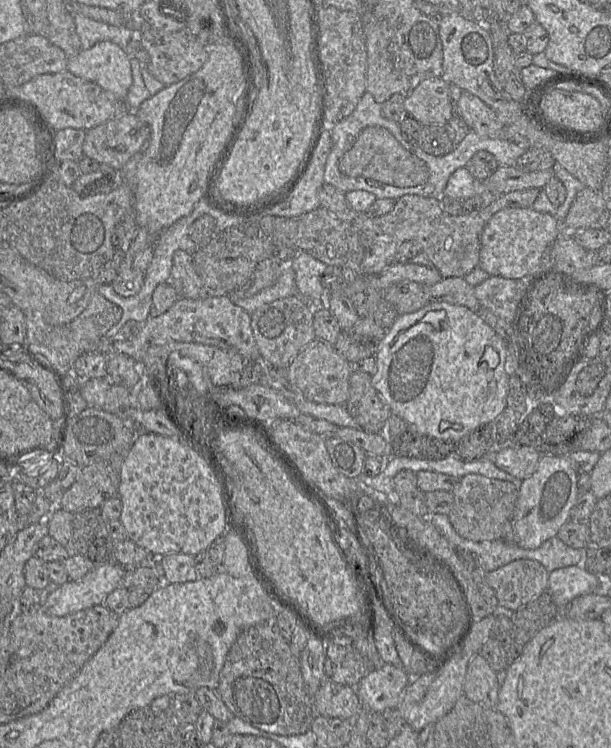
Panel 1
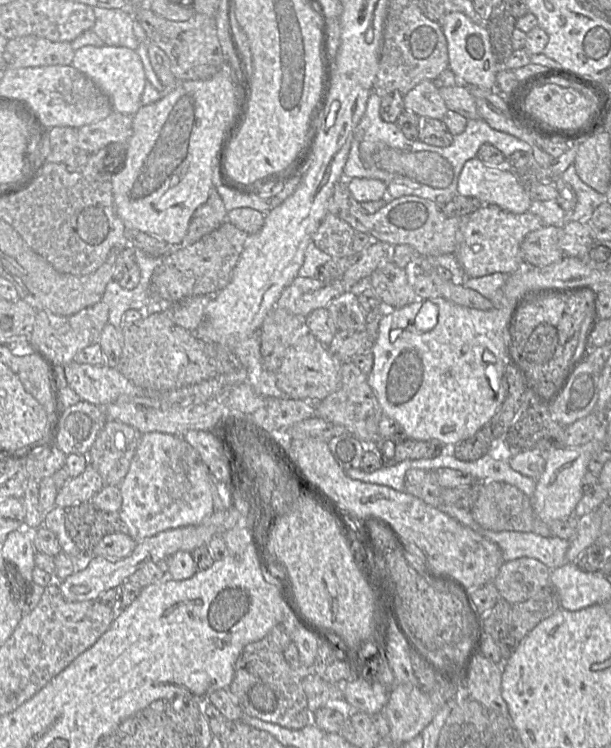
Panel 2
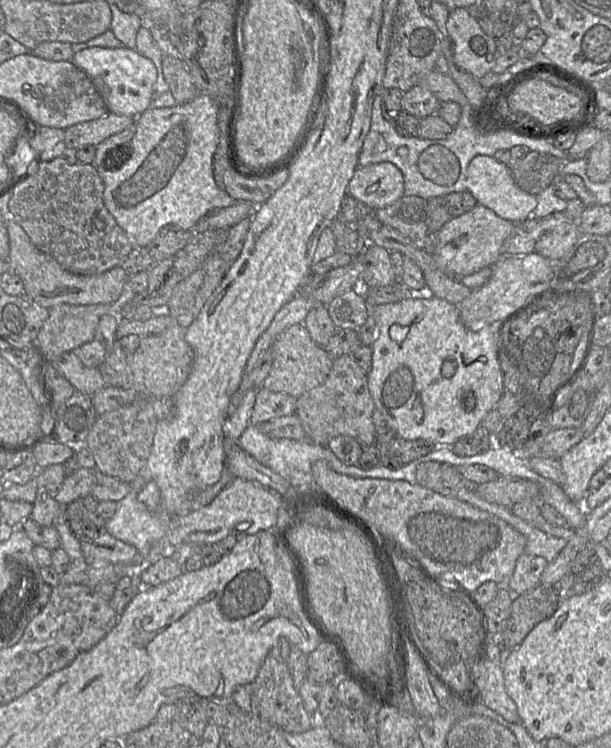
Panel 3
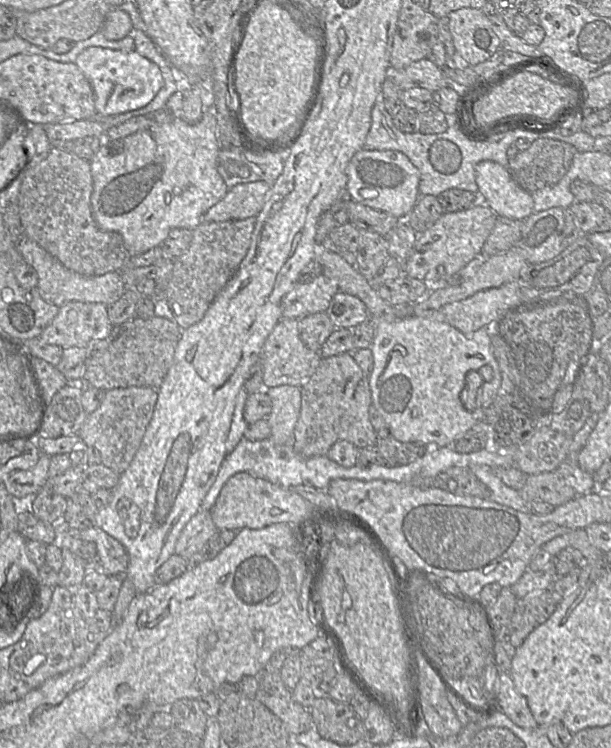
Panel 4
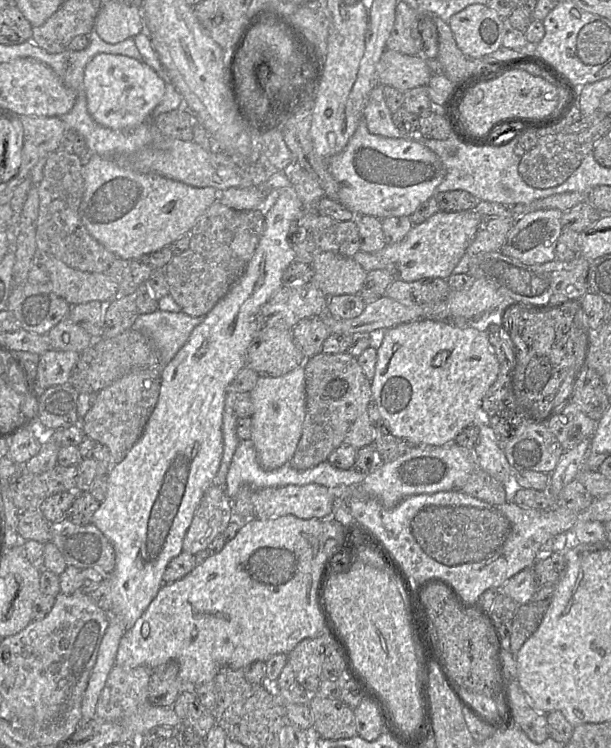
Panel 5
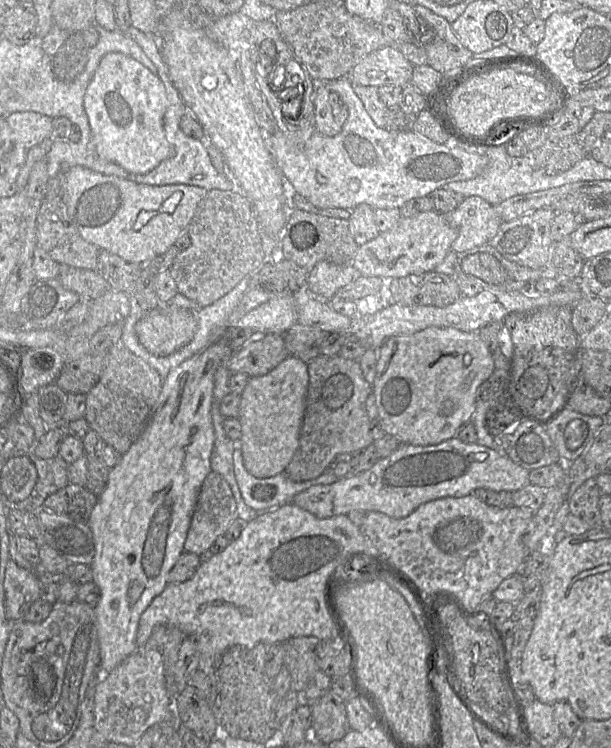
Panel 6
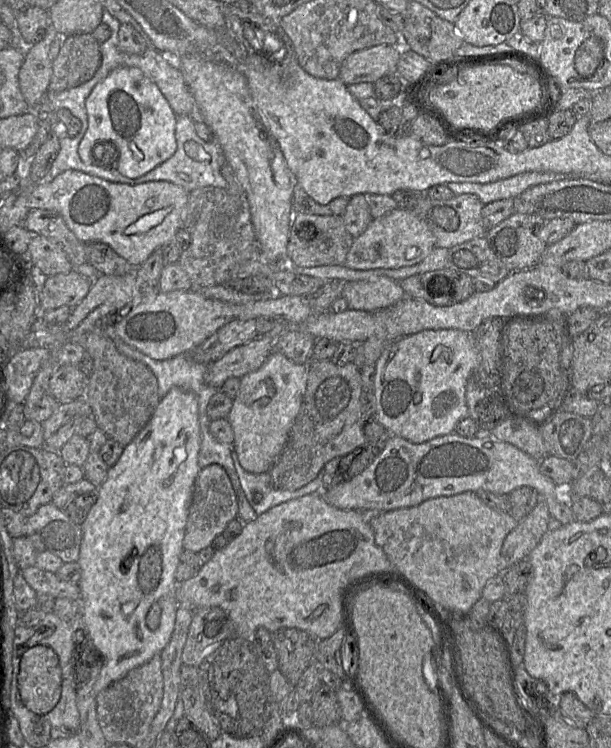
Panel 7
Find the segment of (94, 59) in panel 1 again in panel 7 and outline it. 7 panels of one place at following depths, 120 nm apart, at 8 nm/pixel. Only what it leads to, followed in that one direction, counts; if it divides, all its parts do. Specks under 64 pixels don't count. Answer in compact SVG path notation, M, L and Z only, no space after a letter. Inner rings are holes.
M137 67L114 69L94 87L86 99L86 110L88 127L78 147L86 164L115 167L123 176L135 179L168 160L177 149L177 115L158 86ZM96 152L115 153L115 157L94 161Z

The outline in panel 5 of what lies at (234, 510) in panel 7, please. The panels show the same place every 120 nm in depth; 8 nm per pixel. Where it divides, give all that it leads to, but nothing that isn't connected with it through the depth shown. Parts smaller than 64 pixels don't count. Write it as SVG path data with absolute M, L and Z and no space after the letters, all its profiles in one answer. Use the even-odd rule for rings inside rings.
M212 484L201 499L183 539L182 551L195 555L223 534L234 512L231 499L222 486Z

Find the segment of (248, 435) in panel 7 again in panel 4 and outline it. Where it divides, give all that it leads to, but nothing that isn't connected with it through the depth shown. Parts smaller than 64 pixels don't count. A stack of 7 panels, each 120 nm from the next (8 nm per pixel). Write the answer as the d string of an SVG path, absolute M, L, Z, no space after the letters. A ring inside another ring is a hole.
M281 385L265 388L272 400L272 411L267 417L271 439L277 445L292 445L294 430L301 411L301 387Z

